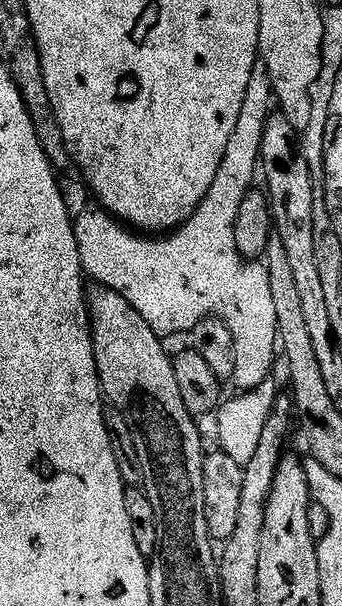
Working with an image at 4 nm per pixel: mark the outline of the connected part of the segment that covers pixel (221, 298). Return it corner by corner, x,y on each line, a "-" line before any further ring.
259,61
254,67
252,81
248,81
248,93
244,93
244,105
236,121
236,130
228,141
228,153
224,153
224,161
220,161
220,173
216,173
212,189
208,189
204,201
195,209
192,218
165,237
147,237
135,233
101,205
90,206
74,219
76,245
80,249
83,272
91,280
94,278
93,282
97,286
120,293
120,297
124,297
124,301
128,301
128,305
132,305
132,309
136,309
136,313
140,313
140,317
144,317
144,321
148,321
148,325
152,325
160,337
170,334
185,336
193,331
201,319
211,317
221,319
228,325
236,349
236,369
232,383
233,386
238,386
239,392
256,389
256,385
271,378
274,358
279,358
280,355
276,308
272,302
268,269
265,262
243,259
236,249
236,217
240,213
240,201
244,201
247,191
255,186
254,175
256,179
260,171
264,129
272,114
270,105
274,102
275,91
269,71

